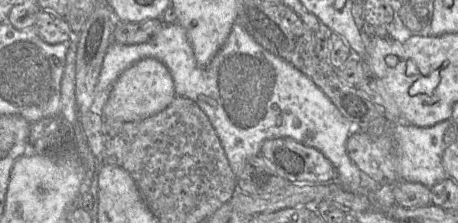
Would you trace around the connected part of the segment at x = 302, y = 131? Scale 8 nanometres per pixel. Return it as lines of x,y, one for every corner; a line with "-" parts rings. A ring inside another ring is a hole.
177,21
164,25
154,37
145,43
123,45
112,41
106,51
95,89
94,108
97,111
102,113
109,91
119,75
145,58
154,58
162,62
173,78
176,96
191,99
206,114
219,137
236,178
241,174
246,160
261,153
262,145
266,140
280,137
292,138
320,151
334,166
337,173
336,182
346,191
357,193
363,176
368,176
352,162
347,154
346,143
354,132
351,122
340,113
312,79
286,60
261,47
237,21
233,24
224,45
207,66
200,66
197,63
187,33

